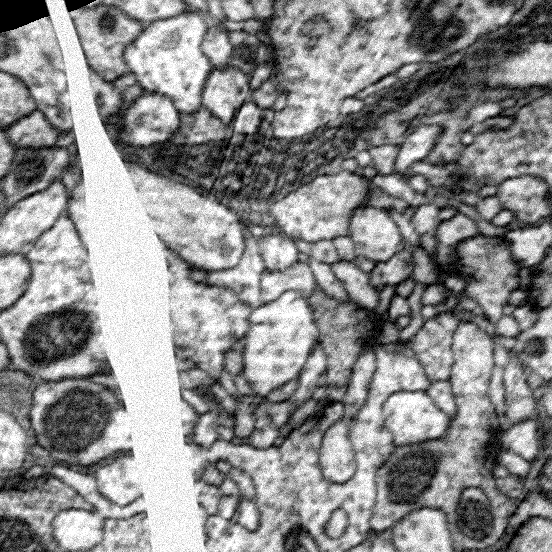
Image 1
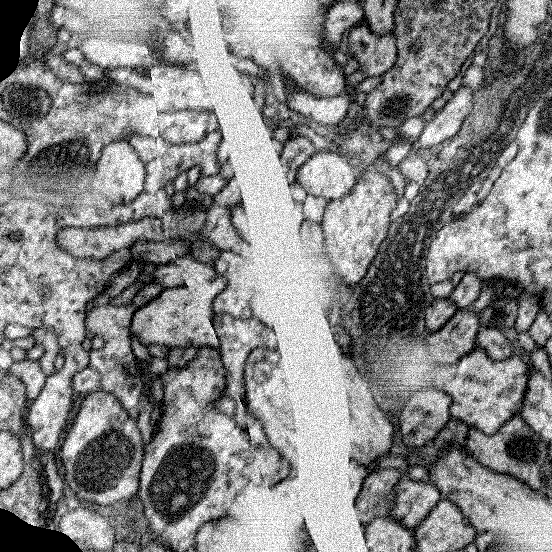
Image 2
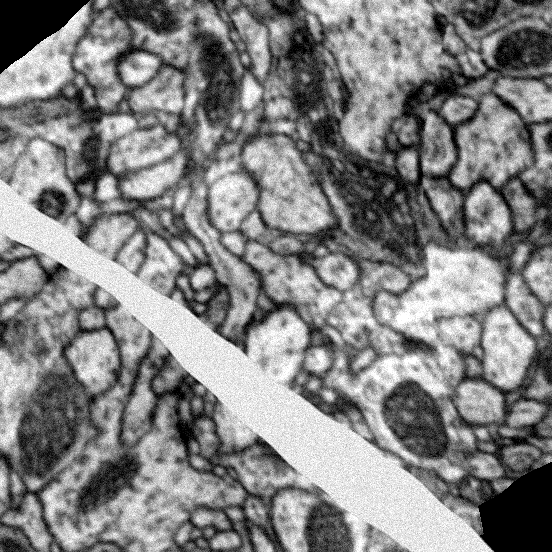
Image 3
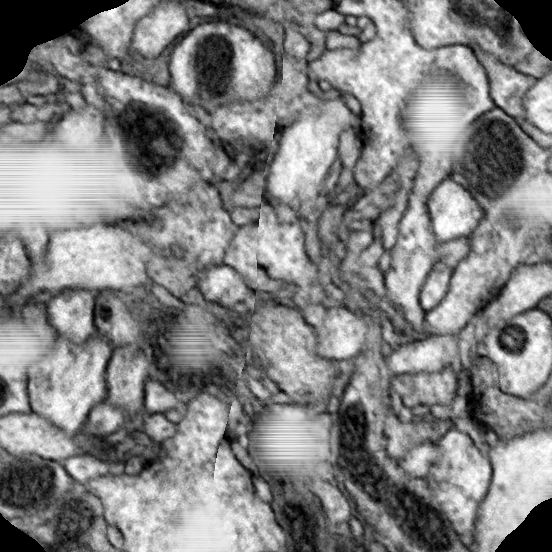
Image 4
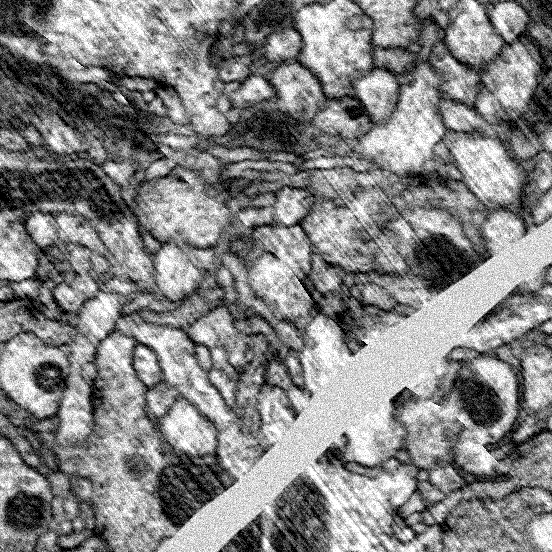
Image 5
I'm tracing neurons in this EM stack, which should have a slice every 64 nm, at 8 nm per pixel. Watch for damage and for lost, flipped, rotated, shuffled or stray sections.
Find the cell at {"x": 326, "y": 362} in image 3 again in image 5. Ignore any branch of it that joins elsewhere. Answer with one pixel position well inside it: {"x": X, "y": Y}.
{"x": 328, "y": 279}

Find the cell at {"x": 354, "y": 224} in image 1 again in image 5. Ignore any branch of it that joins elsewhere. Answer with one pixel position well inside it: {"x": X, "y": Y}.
{"x": 175, "y": 277}

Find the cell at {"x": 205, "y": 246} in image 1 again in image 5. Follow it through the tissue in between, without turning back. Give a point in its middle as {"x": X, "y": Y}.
{"x": 404, "y": 145}

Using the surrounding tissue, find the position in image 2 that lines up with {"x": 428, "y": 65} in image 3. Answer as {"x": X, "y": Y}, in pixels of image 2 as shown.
{"x": 538, "y": 276}

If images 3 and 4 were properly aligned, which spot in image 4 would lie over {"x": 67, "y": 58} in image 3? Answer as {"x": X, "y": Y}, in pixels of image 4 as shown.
{"x": 497, "y": 478}

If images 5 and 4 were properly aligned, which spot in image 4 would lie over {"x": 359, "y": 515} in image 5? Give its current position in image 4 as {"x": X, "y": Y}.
{"x": 385, "y": 68}

